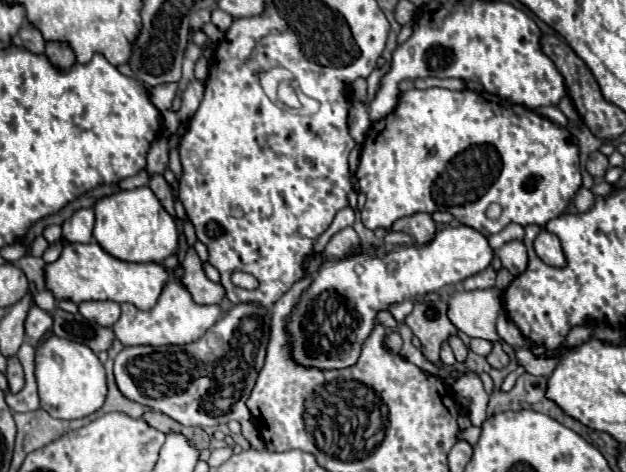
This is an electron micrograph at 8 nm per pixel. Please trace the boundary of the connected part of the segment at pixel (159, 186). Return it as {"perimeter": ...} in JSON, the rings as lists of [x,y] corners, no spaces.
{"perimeter":[[[154,175],[154,177],[150,179],[148,185],[150,185],[150,189],[154,191],[154,195],[160,199],[162,207],[176,219],[176,213],[174,213],[174,201],[172,201],[172,191],[170,191],[168,183],[164,181],[164,177],[162,177],[162,175]]]}

